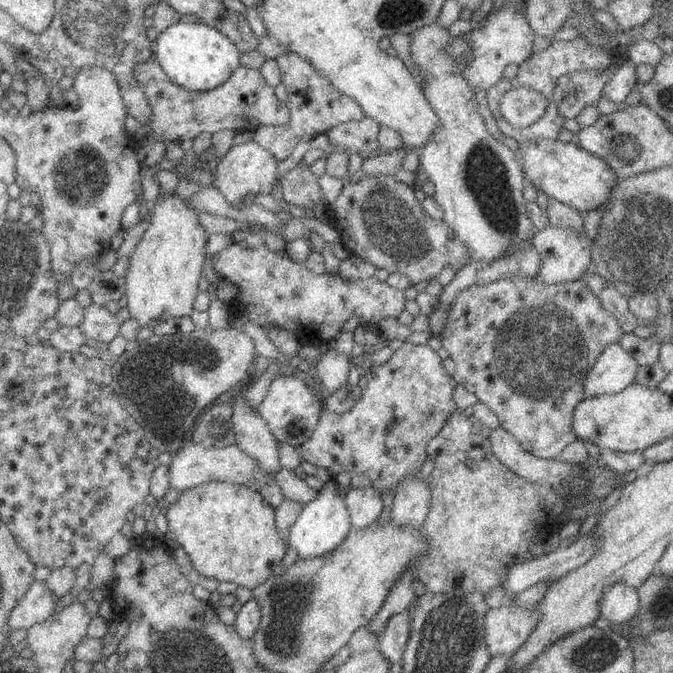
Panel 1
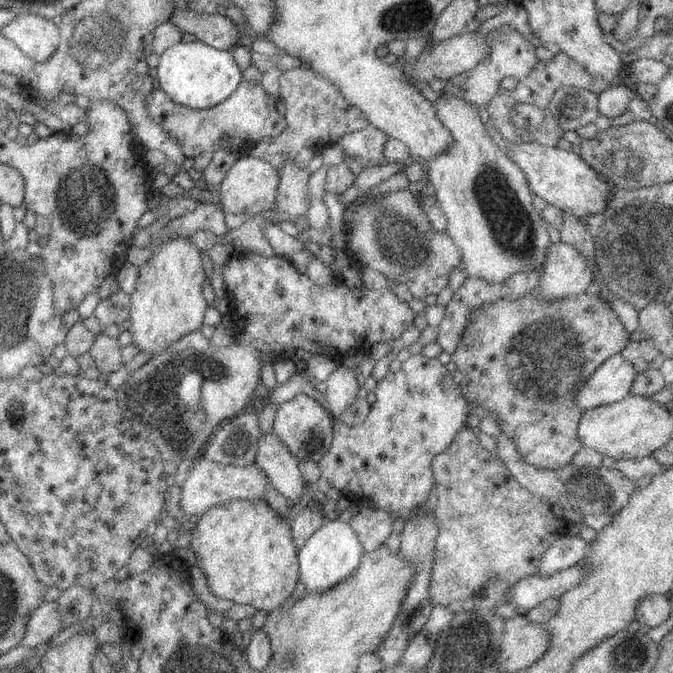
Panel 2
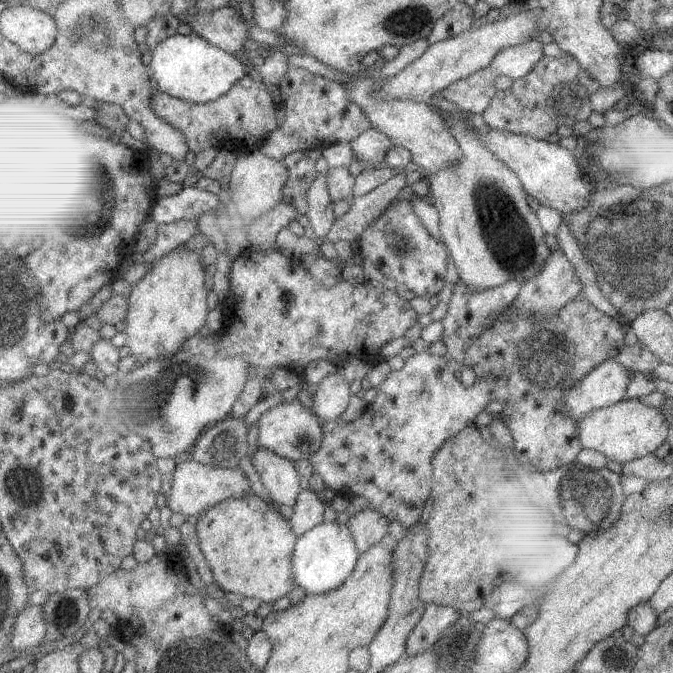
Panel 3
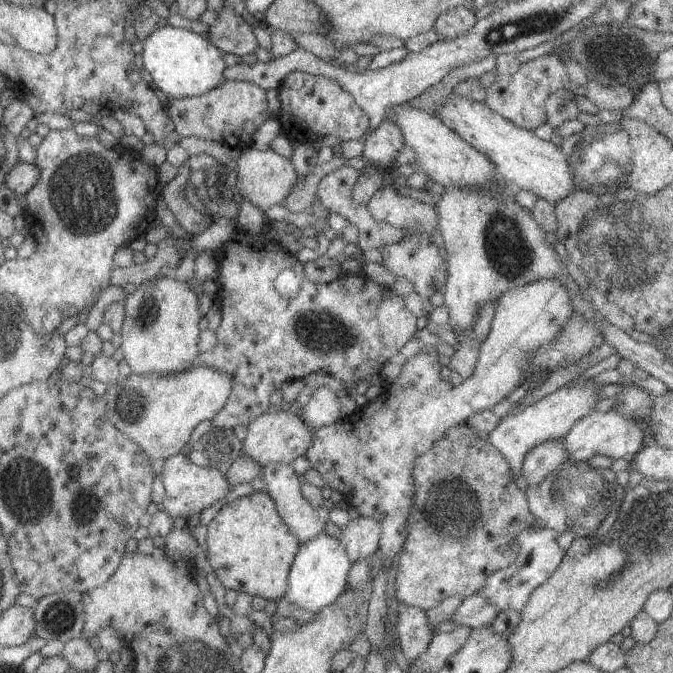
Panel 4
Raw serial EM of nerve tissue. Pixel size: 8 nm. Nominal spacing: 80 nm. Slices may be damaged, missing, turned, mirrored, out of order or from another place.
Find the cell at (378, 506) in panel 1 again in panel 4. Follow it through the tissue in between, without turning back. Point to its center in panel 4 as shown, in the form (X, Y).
(360, 537)

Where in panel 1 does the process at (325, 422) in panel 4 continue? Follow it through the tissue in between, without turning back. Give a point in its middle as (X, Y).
(333, 367)

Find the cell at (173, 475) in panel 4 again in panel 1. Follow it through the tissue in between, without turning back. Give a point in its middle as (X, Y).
(197, 465)

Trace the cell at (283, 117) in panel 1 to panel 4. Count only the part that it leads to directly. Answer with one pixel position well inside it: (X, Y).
(229, 115)

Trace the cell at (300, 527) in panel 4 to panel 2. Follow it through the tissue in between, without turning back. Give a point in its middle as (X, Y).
(274, 456)

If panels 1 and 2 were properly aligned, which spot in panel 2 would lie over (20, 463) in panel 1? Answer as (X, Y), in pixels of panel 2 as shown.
(29, 487)

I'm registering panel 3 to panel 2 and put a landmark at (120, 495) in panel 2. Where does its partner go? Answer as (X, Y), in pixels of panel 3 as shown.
(118, 493)

